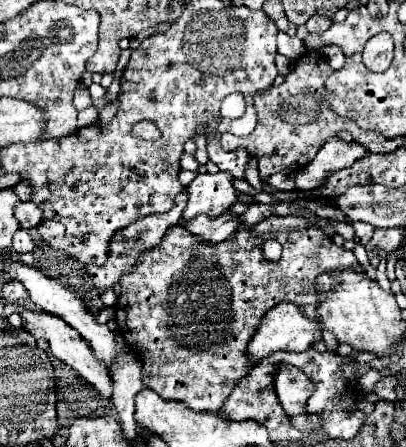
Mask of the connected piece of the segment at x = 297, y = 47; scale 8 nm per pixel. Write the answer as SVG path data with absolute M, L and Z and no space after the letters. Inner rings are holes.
M278 32L278 52L288 58L298 58L304 52L304 44L300 38L290 38L284 32Z

